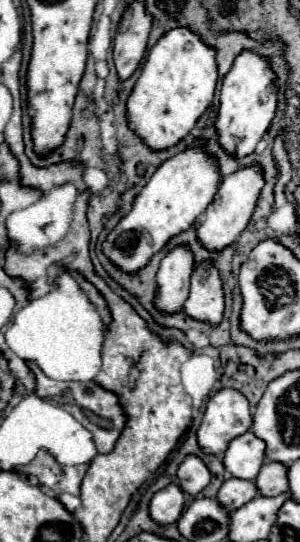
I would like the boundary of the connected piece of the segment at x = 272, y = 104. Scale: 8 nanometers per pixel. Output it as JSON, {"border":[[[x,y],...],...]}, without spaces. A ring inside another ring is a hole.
{"border":[[[244,50],[236,60],[232,70],[224,76],[222,80],[222,90],[220,90],[220,108],[218,108],[218,118],[214,122],[214,128],[218,132],[218,144],[220,148],[224,148],[228,154],[232,154],[234,158],[244,158],[248,154],[254,152],[258,140],[266,134],[272,118],[276,112],[276,86],[272,80],[272,70],[268,68],[268,60],[260,58],[254,52]]]}

